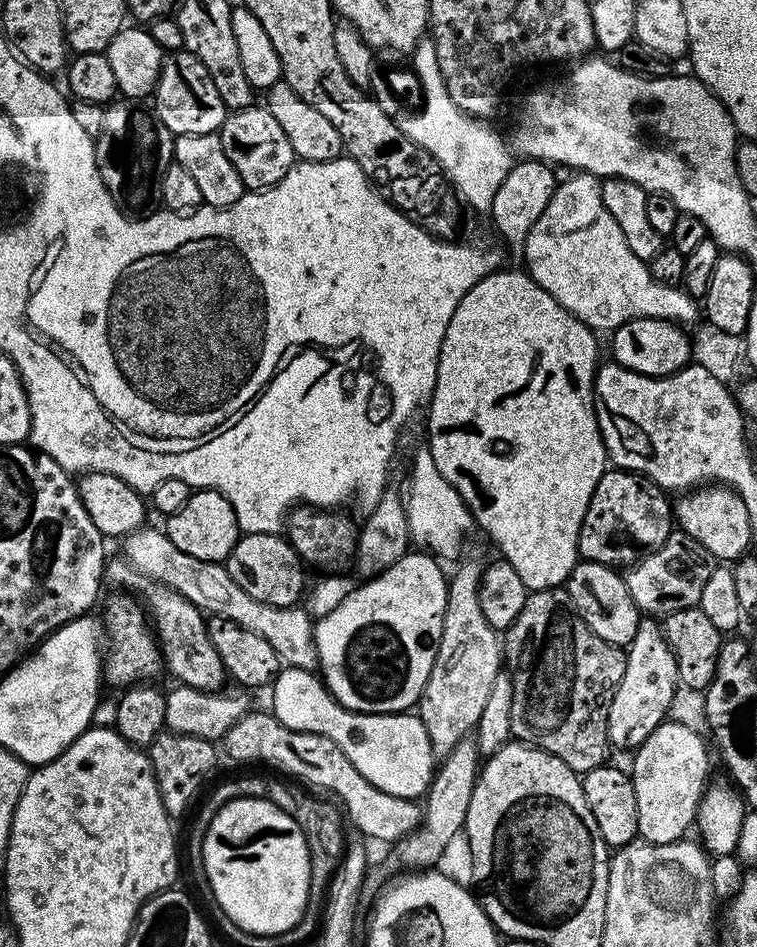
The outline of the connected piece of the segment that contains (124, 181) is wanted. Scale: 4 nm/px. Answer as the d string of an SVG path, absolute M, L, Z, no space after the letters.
M117 98L104 109L102 130L94 138L96 145L96 169L121 212L132 218L143 218L152 215L161 207L162 174L166 174L168 165L173 163L172 131L166 127L151 107L143 108L143 103L127 98Z

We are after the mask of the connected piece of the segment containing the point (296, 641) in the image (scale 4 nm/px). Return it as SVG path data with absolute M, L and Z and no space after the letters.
M142 526L138 531L123 537L123 559L132 565L133 569L141 572L159 584L170 586L182 598L186 598L201 612L212 618L229 620L238 626L246 626L246 630L266 638L270 646L274 646L278 658L290 668L315 669L316 663L316 637L314 635L313 617L303 612L303 607L293 606L279 608L270 606L266 602L258 602L258 598L250 598L234 578L230 578L227 567L214 560L193 558L170 542L167 531Z

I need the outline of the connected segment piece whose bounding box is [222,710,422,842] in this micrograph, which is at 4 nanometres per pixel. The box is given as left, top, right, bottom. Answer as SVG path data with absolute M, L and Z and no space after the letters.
M249 710L241 720L234 722L234 726L230 726L224 735L222 752L230 759L241 760L244 764L264 763L272 768L281 768L308 784L317 784L320 788L336 792L337 798L348 807L348 816L353 826L372 840L395 842L409 836L420 825L422 808L416 800L398 798L378 790L378 786L366 782L366 778L354 770L350 758L346 758L346 754L342 754L342 750L338 750L338 746L334 746L328 736L290 730L282 726L282 722L278 722L271 711Z

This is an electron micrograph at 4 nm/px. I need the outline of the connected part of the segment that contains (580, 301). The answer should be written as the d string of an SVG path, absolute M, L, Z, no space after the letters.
M576 172L569 176L572 177L565 184L564 181L557 183L548 205L524 239L522 251L528 263L526 271L533 282L542 286L546 294L553 296L565 310L593 330L615 330L625 320L634 318L662 318L688 326L698 316L697 301L679 287L654 282L647 263L639 260L630 246L626 246L626 238L622 230L618 230L618 222L614 222L610 210L606 210L606 202L602 202L601 177L591 176L588 172Z

